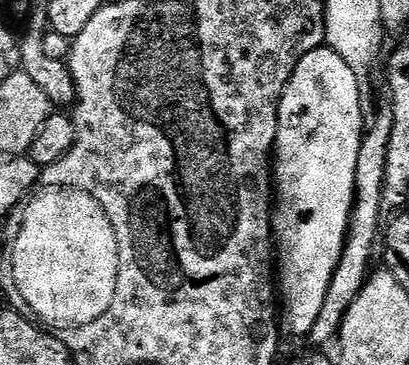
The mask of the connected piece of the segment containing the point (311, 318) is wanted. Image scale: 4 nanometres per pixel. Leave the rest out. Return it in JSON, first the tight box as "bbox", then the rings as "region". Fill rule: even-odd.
{"bbox":[272,47,364,338],"region":[[[328,47],[313,49],[300,59],[296,71],[292,71],[292,79],[288,87],[282,92],[282,98],[278,104],[278,130],[274,140],[274,152],[272,154],[272,189],[276,194],[276,200],[272,205],[272,232],[276,242],[276,285],[280,290],[280,329],[283,334],[291,333],[294,337],[305,338],[315,325],[324,307],[324,295],[328,295],[328,283],[332,283],[332,275],[336,271],[336,263],[340,263],[342,248],[346,242],[346,229],[350,225],[350,212],[354,206],[354,184],[356,183],[356,155],[360,155],[360,143],[364,132],[364,120],[362,121],[362,89],[358,86],[359,74],[354,72],[336,51]]]}

